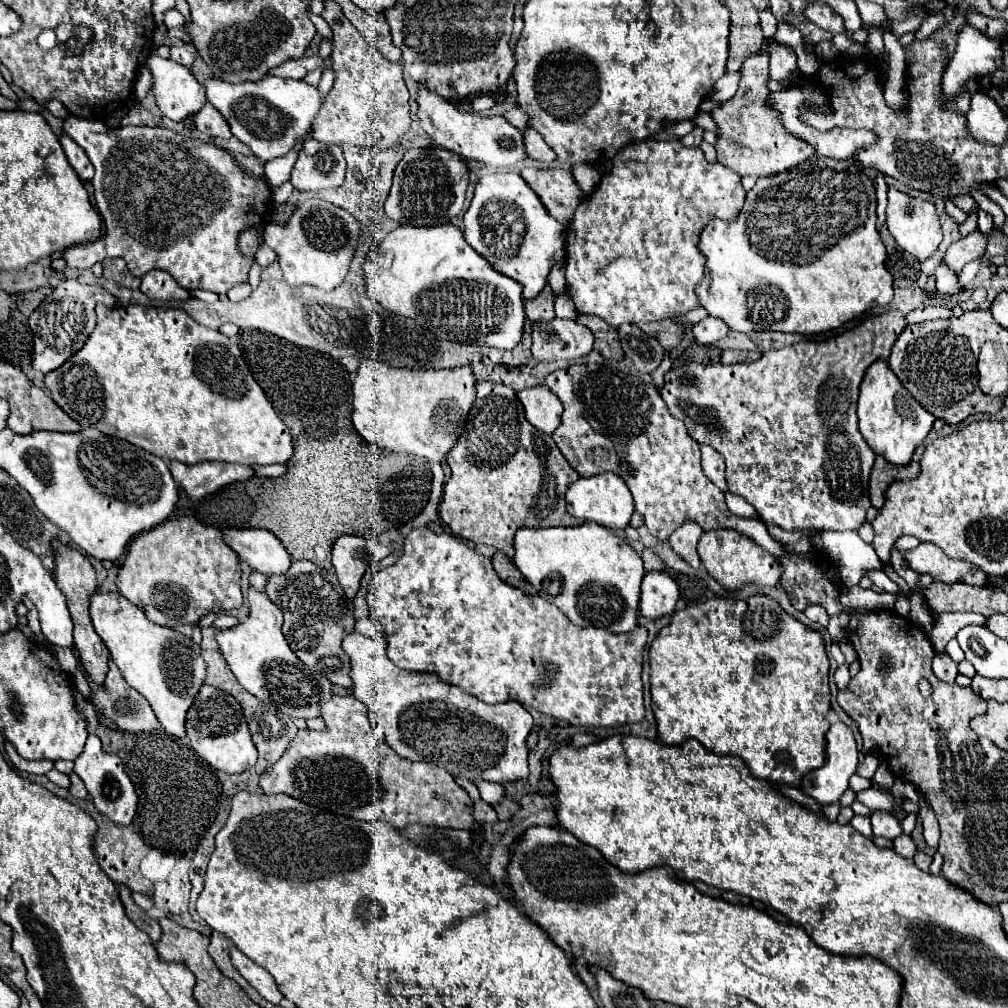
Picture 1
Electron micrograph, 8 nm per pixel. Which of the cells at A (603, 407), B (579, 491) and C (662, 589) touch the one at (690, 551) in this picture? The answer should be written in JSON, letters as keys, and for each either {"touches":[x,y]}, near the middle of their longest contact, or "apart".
{"A":{"touches":[683,524]},"B":"apart","C":"apart"}

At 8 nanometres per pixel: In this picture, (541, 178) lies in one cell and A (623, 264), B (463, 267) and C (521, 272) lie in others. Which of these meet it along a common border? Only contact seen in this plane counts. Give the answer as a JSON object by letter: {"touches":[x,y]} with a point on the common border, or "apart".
{"A":{"touches":[574,212]},"B":"apart","C":{"touches":[540,201]}}

